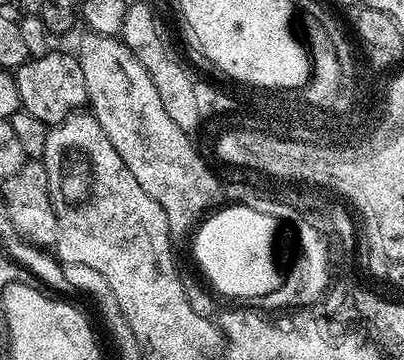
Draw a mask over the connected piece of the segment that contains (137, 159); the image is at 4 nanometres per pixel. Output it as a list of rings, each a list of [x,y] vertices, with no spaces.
[[[90,30],[84,33],[77,55],[81,70],[85,70],[89,108],[96,124],[105,130],[133,178],[141,182],[141,190],[165,210],[172,237],[179,238],[188,231],[187,236],[216,207],[220,177],[215,177],[199,157],[191,145],[192,137],[169,118],[153,78],[137,62],[133,50],[119,36],[103,36]]]

